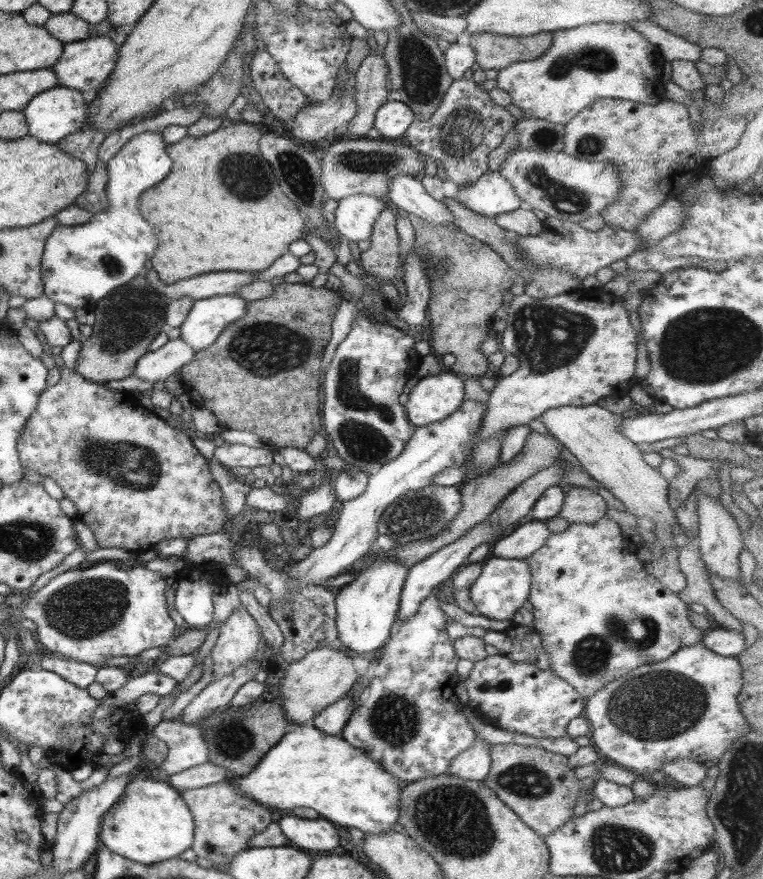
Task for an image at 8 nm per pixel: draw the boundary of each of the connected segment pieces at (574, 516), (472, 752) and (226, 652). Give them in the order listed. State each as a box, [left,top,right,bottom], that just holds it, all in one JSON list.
[[558,487,605,524],[444,737,491,782],[206,605,262,680]]

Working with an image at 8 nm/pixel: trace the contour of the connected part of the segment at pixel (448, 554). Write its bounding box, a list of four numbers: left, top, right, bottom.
[396,522,494,624]

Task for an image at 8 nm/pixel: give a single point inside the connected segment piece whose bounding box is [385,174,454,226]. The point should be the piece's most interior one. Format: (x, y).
(405, 192)

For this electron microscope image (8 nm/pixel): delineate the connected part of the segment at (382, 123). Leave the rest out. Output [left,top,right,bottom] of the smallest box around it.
[373,101,415,141]

